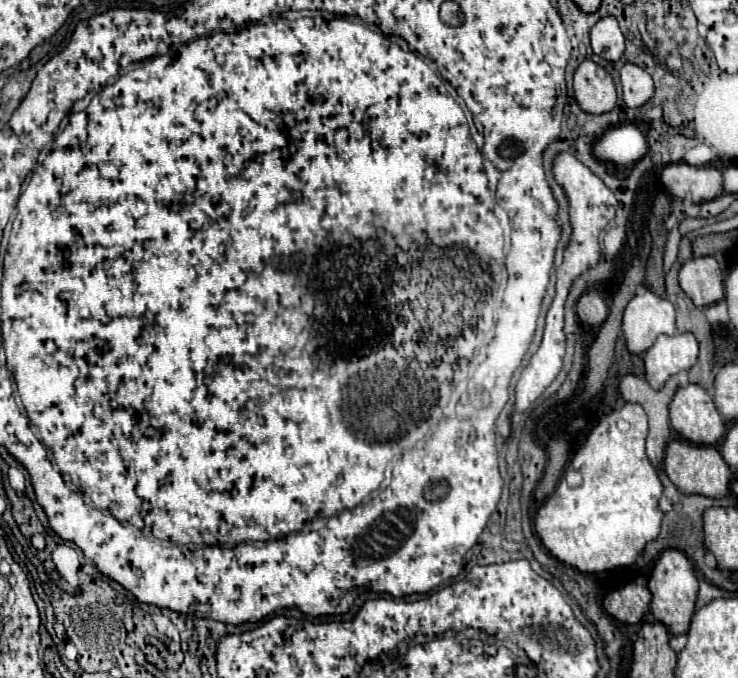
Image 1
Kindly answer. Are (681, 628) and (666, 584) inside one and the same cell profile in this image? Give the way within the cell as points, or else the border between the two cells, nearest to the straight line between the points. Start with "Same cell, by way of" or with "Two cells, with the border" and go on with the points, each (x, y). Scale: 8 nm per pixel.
Same cell, by way of (675, 602)

